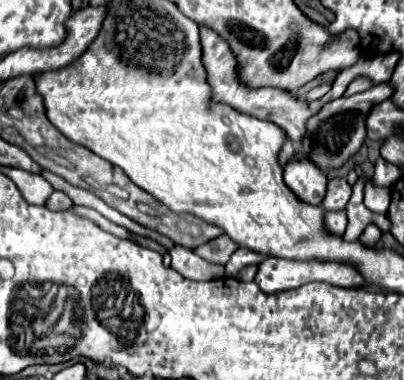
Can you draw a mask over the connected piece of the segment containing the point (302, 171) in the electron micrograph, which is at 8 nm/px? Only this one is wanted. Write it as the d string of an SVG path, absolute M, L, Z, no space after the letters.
M292 157L286 163L286 185L302 199L312 205L320 205L326 193L326 173L310 159Z

